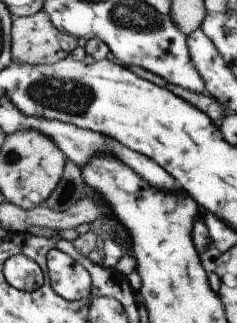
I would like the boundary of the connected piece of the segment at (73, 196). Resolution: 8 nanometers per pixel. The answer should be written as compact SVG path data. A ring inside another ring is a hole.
M65 159L61 178L44 204L54 212L68 210L81 199L83 184L79 167L73 164L71 160Z

